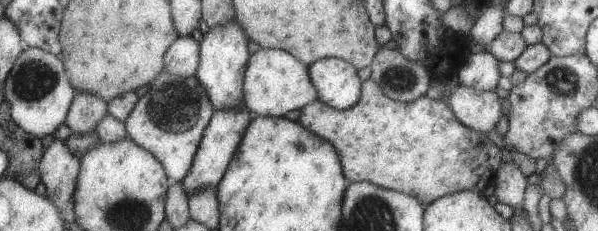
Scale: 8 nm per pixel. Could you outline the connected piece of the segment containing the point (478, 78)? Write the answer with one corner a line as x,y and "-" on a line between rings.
487,49
476,54
471,53
457,70
458,84
476,91
493,91
500,77
497,62

